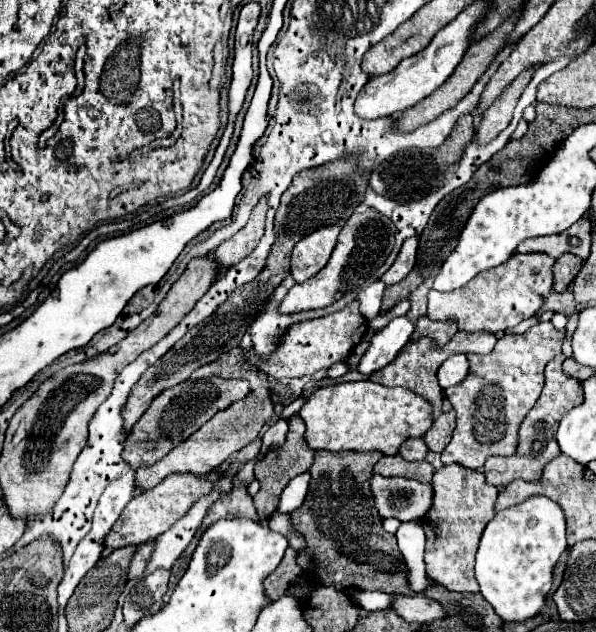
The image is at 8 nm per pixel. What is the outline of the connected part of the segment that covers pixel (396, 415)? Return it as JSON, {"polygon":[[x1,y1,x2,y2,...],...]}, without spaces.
{"polygon":[[374,381,336,383,316,389,300,409,306,423,306,441,312,449,328,451,370,451,378,449,384,455,398,453,402,441,424,437,432,425,430,403,410,389,384,387]]}

